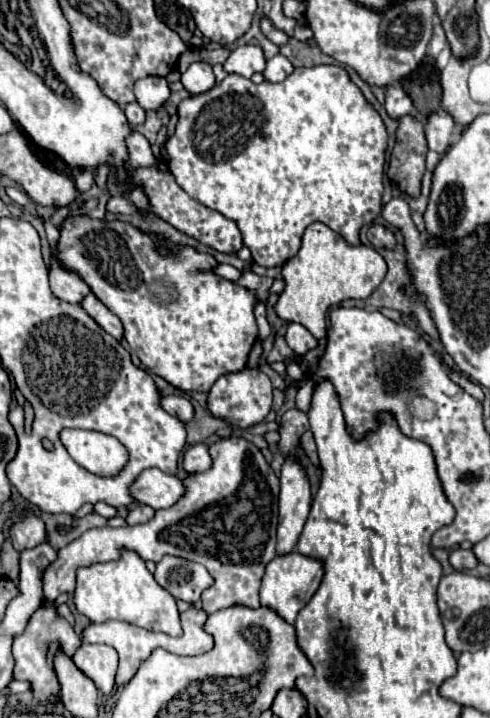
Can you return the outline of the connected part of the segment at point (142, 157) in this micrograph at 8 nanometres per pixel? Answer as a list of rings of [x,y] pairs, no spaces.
[[[131,131],[129,137],[125,139],[129,157],[131,157],[131,167],[139,169],[139,167],[161,167],[167,169],[167,165],[159,159],[155,159],[149,141],[139,133],[139,131]]]

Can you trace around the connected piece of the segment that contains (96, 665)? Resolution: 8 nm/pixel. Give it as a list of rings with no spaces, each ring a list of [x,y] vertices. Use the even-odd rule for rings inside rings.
[[[83,643],[73,657],[73,663],[95,683],[103,695],[109,695],[113,691],[119,663],[117,651],[113,651],[113,647]]]

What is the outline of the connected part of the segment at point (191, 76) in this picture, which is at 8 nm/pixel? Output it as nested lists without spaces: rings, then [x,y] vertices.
[[[203,61],[191,63],[189,69],[181,75],[181,83],[185,85],[185,89],[191,95],[199,95],[199,93],[209,91],[215,85],[215,75],[213,75],[211,65],[203,63]]]

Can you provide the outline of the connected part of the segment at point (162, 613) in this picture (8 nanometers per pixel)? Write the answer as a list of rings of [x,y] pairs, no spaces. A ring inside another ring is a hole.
[[[121,549],[121,557],[117,561],[93,563],[89,567],[77,569],[77,587],[73,601],[77,611],[95,623],[117,619],[149,631],[181,635],[181,621],[173,595],[155,581],[153,573],[149,573],[149,569],[145,567],[145,561],[129,549]]]

